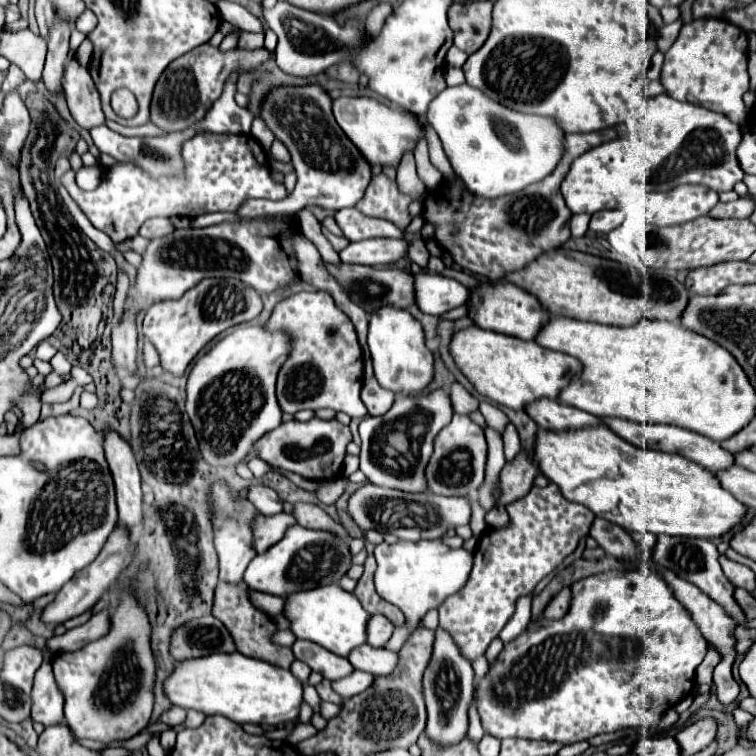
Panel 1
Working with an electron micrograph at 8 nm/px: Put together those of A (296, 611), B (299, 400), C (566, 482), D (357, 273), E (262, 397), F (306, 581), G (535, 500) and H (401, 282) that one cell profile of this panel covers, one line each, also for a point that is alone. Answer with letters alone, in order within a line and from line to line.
A
B
C
D H
E
F
G

